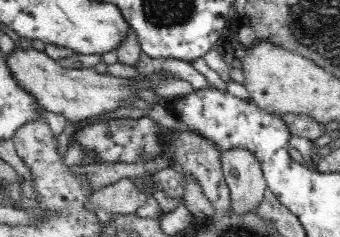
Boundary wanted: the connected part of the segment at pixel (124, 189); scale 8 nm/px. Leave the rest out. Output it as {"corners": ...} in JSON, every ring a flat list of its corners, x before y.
{"corners":[[124,177,115,184,101,188,91,202,87,203,87,208,96,210,101,217,106,217,114,212,122,215,135,214,145,204,144,194,136,189,129,178]]}

